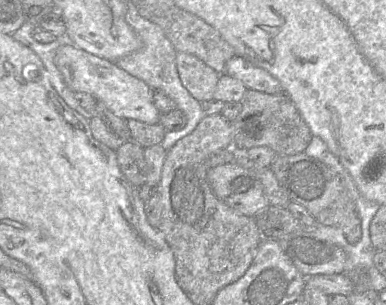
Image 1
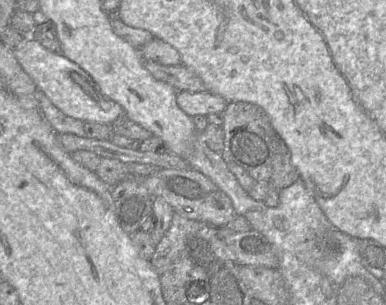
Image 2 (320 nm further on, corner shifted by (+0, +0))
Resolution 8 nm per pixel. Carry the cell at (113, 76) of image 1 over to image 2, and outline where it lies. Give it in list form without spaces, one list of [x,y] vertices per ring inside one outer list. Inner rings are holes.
[[[27,37],[20,46],[13,50],[16,59],[31,77],[37,90],[42,91],[65,115],[83,123],[110,125],[124,114],[123,108],[118,103],[101,93],[99,86],[87,72],[62,53],[56,54],[47,50],[31,37]]]

